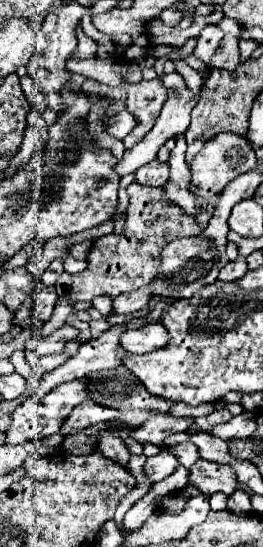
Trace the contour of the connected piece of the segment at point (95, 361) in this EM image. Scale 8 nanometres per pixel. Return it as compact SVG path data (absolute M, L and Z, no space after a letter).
M132 317L130 321L126 321L122 325L112 325L98 339L92 339L92 341L84 343L78 349L78 353L74 357L70 357L70 361L66 361L62 367L46 373L42 389L48 393L50 389L56 387L56 383L64 383L68 379L78 379L78 377L84 377L88 373L102 371L102 369L116 369L116 367L120 367L122 359L130 355L120 345L122 333L126 333L128 329L144 327L148 323L150 321L146 317Z

